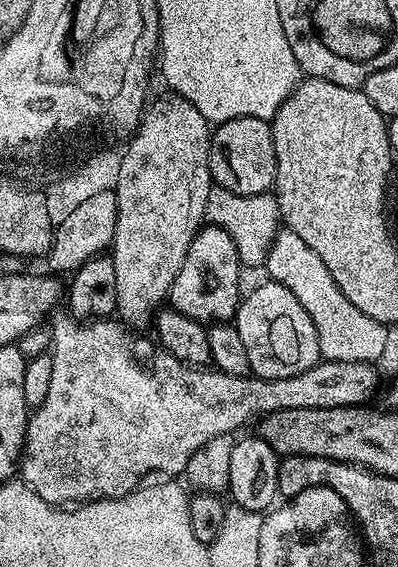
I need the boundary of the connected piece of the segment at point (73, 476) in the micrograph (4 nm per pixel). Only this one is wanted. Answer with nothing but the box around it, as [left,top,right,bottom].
[17,312,379,508]

